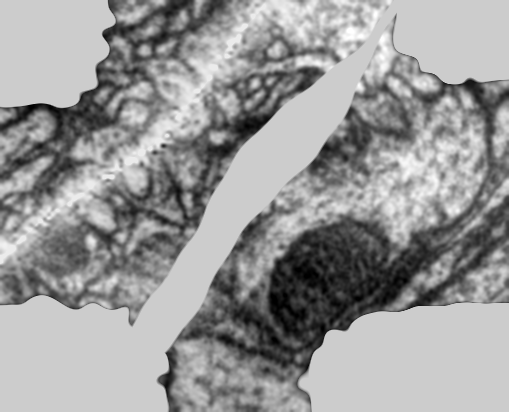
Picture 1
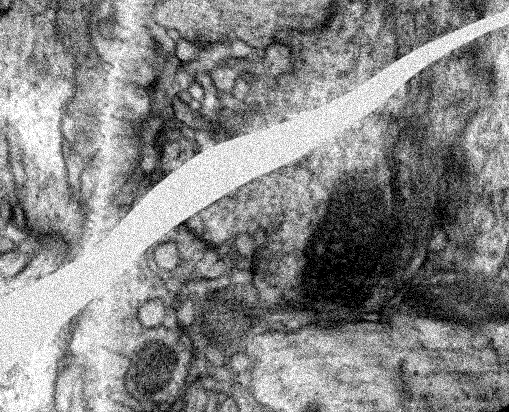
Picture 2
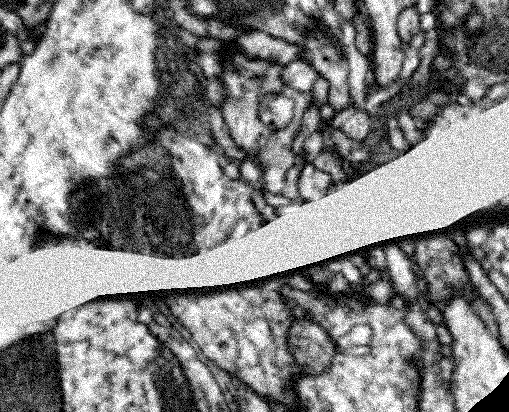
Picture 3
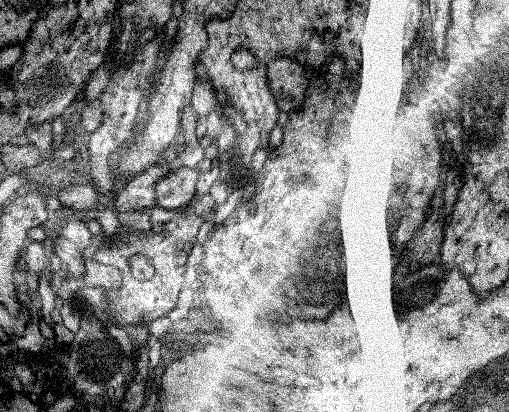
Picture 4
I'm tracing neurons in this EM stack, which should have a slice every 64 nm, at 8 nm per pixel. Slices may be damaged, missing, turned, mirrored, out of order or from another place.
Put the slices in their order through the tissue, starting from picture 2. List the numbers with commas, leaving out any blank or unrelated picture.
2, 1, 3, 4

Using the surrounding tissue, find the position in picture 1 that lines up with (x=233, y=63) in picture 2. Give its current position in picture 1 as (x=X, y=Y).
(x=309, y=73)

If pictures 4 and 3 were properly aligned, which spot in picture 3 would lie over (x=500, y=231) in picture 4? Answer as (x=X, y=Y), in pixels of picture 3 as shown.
(x=83, y=326)

